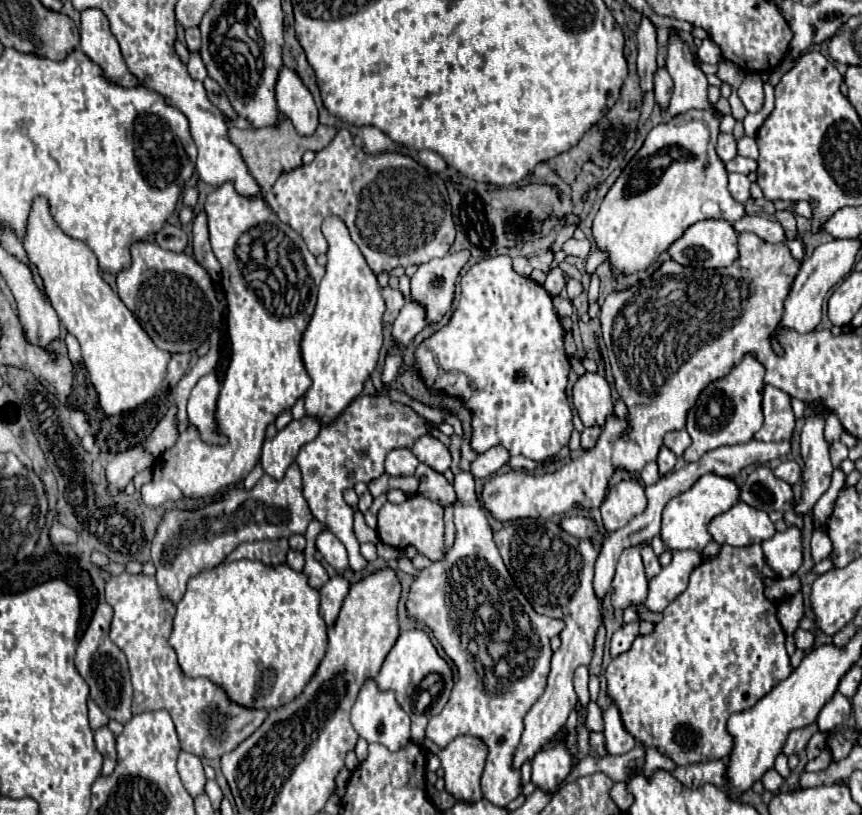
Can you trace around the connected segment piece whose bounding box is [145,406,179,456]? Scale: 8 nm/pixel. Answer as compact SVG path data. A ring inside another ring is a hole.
M171 406L165 414L165 418L157 424L157 428L153 430L153 434L149 436L149 440L145 442L147 452L151 452L153 456L161 456L165 450L169 450L175 440L177 440L177 430L175 430L175 406Z

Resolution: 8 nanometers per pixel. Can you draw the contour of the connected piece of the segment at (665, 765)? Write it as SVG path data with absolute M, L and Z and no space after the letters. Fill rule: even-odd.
M643 746L645 750L645 776L651 776L655 770L671 770L677 768L677 764L669 758L663 756L663 752L659 752L659 748L651 748L651 746Z

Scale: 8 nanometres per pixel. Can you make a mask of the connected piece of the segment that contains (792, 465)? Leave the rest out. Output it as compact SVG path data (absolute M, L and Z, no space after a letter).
M789 460L789 462L781 462L781 464L775 466L775 476L779 476L781 480L785 480L789 484L795 484L795 482L799 482L803 478L803 470L801 470L801 466L797 462Z

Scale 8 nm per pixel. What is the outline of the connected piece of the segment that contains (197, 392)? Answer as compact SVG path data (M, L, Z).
M211 372L195 384L191 390L189 402L187 402L187 414L189 414L189 424L197 428L201 440L211 446L223 446L227 444L227 436L223 436L215 424L215 404L219 396L221 384L217 376Z

